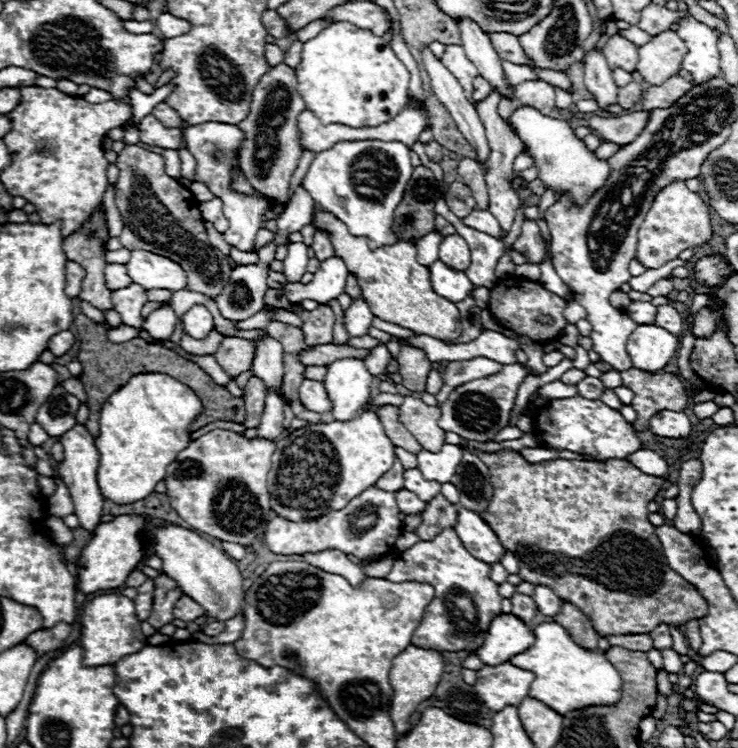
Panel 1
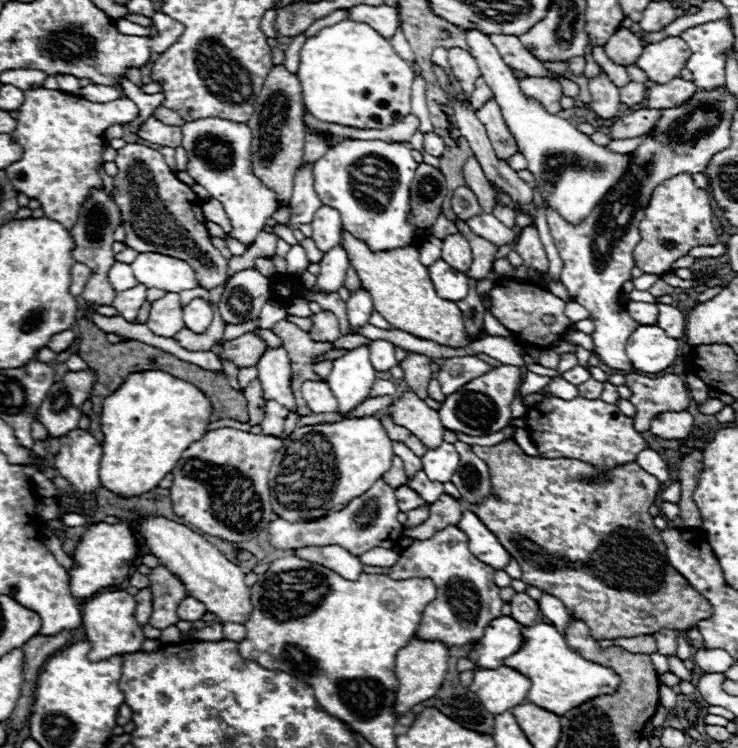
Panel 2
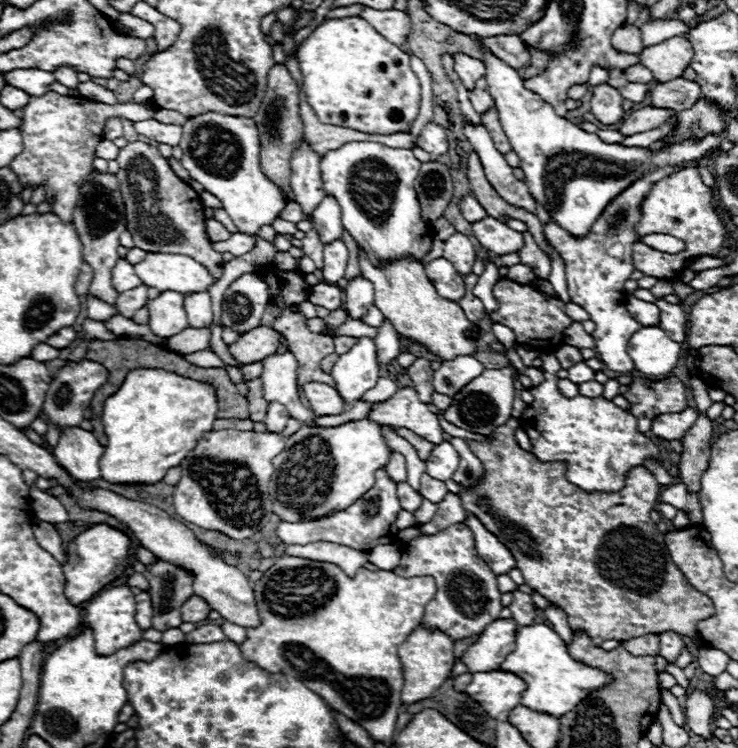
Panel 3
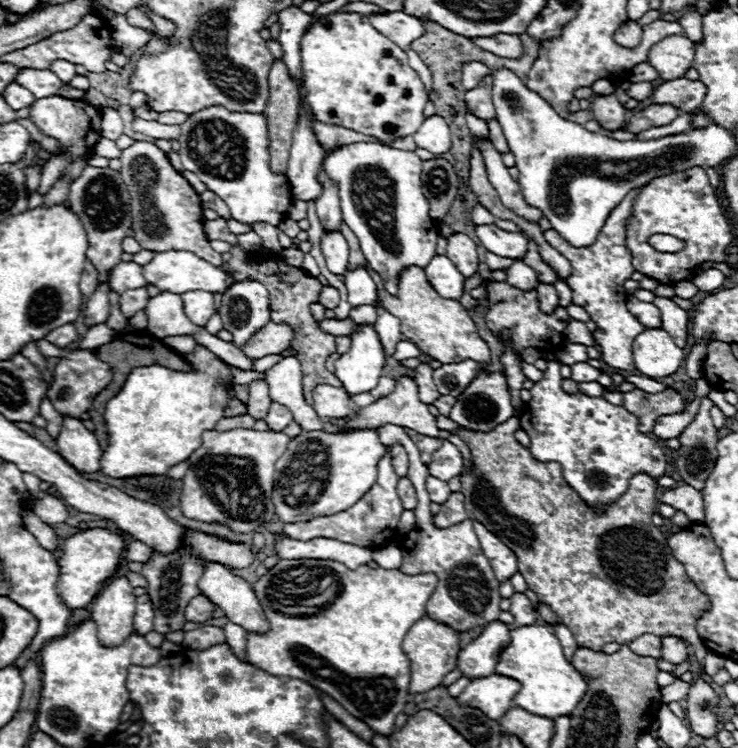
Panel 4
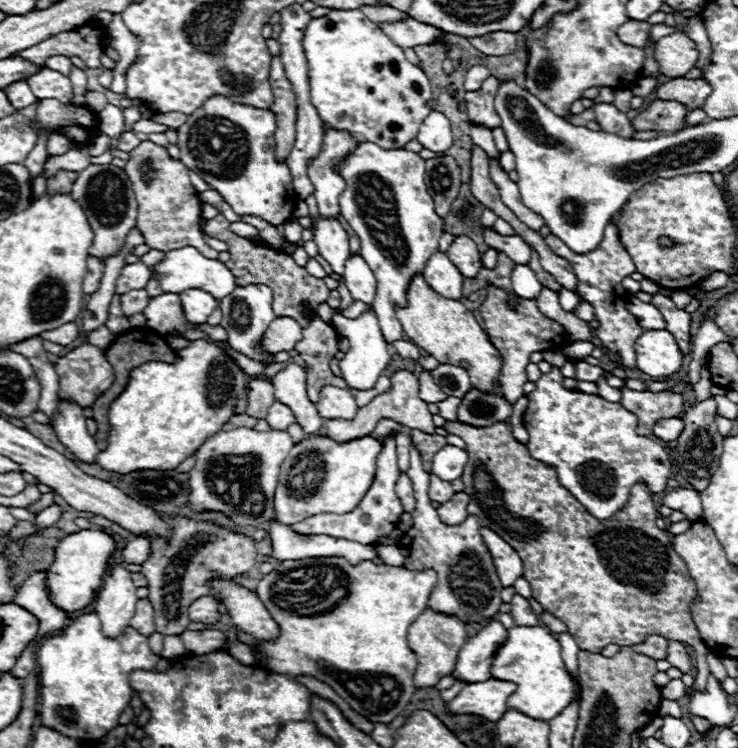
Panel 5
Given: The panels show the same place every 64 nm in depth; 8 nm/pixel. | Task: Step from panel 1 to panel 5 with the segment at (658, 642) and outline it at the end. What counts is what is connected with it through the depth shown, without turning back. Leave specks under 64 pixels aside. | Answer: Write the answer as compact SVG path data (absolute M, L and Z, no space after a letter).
M670 642L668 646L668 658L666 658L674 668L678 668L682 674L688 674L692 670L692 664L690 664L690 658L688 658L688 652L684 648L682 642Z

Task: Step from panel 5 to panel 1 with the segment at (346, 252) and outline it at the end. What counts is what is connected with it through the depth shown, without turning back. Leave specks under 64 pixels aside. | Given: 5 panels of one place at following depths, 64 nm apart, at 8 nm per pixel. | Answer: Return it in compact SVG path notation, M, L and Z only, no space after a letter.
M330 256L322 260L320 270L314 274L314 280L310 284L288 284L284 286L284 294L290 302L300 302L300 300L316 300L320 304L338 298L344 292L348 278L348 266L340 256Z

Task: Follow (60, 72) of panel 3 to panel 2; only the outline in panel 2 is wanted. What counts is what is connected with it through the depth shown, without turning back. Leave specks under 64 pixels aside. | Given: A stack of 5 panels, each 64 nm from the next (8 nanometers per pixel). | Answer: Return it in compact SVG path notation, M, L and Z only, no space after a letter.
M58 74L56 80L58 80L62 92L66 92L66 94L78 94L78 92L80 92L80 84L78 84L78 78L76 78L76 76Z

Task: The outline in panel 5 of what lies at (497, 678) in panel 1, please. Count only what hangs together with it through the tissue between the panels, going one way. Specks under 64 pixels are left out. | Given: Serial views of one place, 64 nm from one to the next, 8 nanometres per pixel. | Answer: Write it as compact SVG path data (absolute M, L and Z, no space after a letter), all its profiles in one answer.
M492 678L486 682L466 684L464 690L452 702L446 704L446 710L450 714L474 714L490 722L496 722L508 710L506 702L514 690L516 684Z

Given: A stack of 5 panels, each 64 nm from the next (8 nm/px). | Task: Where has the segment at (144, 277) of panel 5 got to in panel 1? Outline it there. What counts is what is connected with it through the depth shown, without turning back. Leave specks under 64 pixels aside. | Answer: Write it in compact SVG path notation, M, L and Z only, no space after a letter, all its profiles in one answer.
M108 264L104 270L104 278L106 278L108 288L112 290L120 290L132 284L132 278L128 276L128 270L124 264Z

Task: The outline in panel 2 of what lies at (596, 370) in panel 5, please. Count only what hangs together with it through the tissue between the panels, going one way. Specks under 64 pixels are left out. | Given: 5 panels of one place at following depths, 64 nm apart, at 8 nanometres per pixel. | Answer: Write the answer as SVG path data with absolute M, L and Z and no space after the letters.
M578 364L578 366L574 366L572 370L564 372L564 374L562 374L562 378L564 378L564 380L568 380L570 384L576 384L576 386L578 386L578 384L582 384L582 382L590 380L592 376L590 376L590 372L588 372L588 368L586 368L586 366L580 366L580 364Z

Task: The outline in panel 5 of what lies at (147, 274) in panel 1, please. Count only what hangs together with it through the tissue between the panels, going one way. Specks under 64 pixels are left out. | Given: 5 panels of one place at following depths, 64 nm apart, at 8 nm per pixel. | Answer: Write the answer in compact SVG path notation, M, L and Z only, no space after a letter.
M192 246L168 252L160 264L152 266L152 272L158 272L158 280L160 280L160 286L164 292L176 292L176 294L180 294L184 288L204 288L206 292L212 292L212 296L216 296L216 300L222 300L238 286L236 276L226 268L224 262L206 258Z

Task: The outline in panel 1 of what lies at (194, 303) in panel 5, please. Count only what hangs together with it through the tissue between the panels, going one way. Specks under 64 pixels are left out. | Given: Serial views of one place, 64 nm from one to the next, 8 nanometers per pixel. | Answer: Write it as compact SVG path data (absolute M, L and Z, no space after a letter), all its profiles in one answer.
M194 304L184 316L182 316L182 326L184 330L194 336L194 338L206 338L208 332L212 330L212 314L208 312L206 306Z

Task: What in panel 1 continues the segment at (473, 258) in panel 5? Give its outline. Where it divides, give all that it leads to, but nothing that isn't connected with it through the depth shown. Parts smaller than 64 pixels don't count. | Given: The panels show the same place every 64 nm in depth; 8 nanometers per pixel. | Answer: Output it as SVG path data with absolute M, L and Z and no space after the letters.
M458 234L446 236L440 244L440 260L444 260L444 264L452 268L466 270L470 266L470 248L466 240Z

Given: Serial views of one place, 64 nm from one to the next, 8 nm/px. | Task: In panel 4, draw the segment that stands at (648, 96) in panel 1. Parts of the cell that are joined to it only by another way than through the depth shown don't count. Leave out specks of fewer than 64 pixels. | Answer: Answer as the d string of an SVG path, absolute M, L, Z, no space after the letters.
M676 78L660 84L654 90L652 100L658 104L676 104L676 108L680 108L682 112L694 112L702 106L706 92L708 88L700 80Z

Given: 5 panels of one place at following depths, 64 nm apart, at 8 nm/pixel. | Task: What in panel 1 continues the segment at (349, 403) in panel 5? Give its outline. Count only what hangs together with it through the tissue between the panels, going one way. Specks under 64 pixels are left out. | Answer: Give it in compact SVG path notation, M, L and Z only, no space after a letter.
M304 380L300 384L300 400L308 410L318 412L318 414L332 410L332 402L326 394L324 384L316 382L316 380Z

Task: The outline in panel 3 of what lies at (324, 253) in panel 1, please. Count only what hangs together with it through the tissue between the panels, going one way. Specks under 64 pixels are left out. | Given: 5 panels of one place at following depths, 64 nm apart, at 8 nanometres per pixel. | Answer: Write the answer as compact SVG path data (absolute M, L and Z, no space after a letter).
M326 194L326 198L314 210L314 226L320 234L320 240L328 244L328 240L342 238L342 220L340 220L340 206L334 196Z

